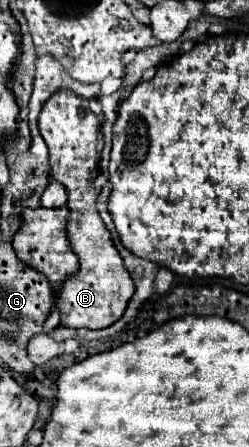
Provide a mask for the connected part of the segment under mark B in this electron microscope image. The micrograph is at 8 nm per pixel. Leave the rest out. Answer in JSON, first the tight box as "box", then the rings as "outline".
{"box":[38,91,134,329],"outline":[[[56,91],[46,103],[38,117],[40,133],[48,145],[50,167],[56,181],[66,187],[68,193],[68,239],[74,253],[80,257],[80,269],[68,277],[62,285],[60,299],[56,301],[62,313],[62,325],[104,329],[118,321],[134,295],[134,281],[124,267],[120,253],[116,251],[114,239],[96,211],[94,179],[98,175],[98,125],[100,117],[86,109],[86,99],[70,95],[70,91]]]}

